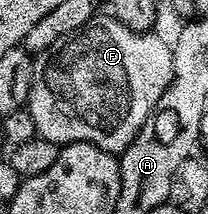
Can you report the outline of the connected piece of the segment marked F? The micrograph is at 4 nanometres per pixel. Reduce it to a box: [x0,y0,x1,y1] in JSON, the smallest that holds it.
[27,16,173,152]

